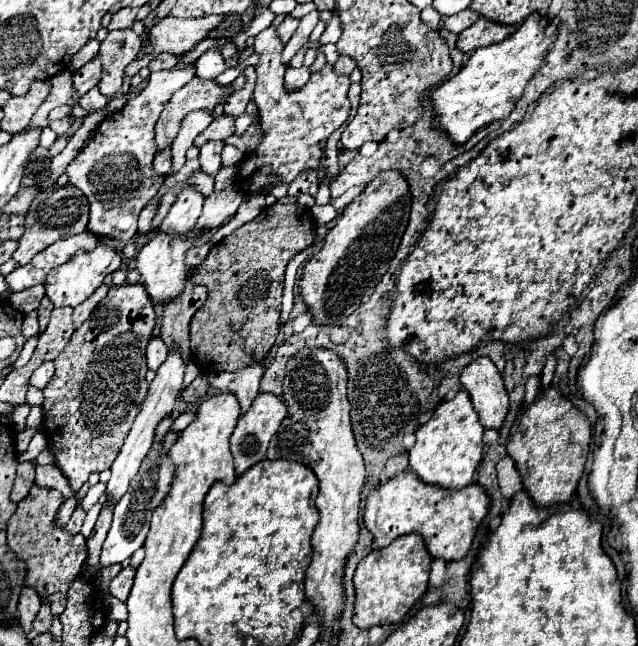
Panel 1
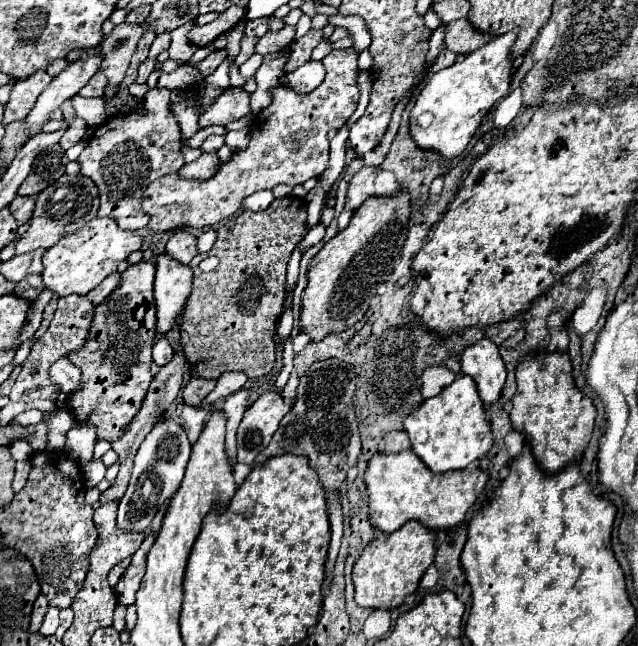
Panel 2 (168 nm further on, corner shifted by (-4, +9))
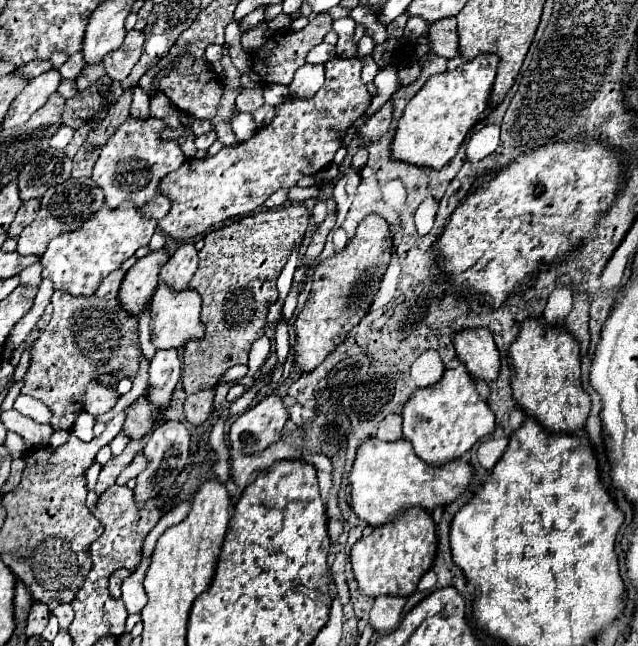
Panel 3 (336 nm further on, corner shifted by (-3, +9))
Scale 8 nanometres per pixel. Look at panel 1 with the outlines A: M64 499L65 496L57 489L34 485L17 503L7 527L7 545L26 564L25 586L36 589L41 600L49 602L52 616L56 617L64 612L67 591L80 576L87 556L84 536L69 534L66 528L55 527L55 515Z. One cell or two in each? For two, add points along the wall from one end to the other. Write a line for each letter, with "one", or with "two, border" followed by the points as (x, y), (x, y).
A: one

